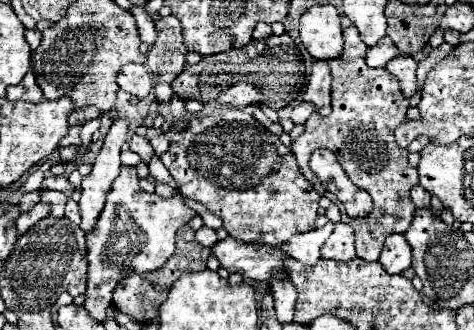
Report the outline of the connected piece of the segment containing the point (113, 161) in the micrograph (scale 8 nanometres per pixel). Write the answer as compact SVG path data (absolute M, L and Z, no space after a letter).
M117 119L111 125L109 133L105 135L101 151L95 157L93 171L89 173L89 177L83 177L79 207L81 207L81 217L83 217L81 227L85 233L93 229L93 221L97 221L105 205L109 183L113 183L113 179L119 173L119 167L121 167L119 153L123 145L127 143L127 127L129 127L127 119Z

